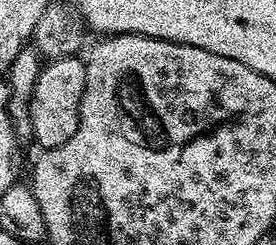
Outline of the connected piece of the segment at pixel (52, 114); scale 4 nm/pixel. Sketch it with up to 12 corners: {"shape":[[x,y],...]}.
{"shape":[[52,58],[31,97],[31,138],[52,150],[77,132],[86,61]]}

